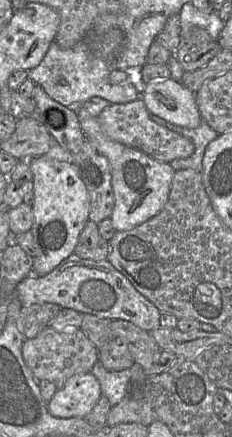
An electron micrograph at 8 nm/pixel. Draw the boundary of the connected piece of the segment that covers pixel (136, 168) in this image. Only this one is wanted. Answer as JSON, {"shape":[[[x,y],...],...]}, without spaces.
{"shape":[[[81,117],[80,125],[86,140],[105,156],[110,164],[114,207],[110,216],[116,232],[130,230],[157,215],[165,206],[175,170],[169,163],[152,159],[141,150],[110,139],[101,129],[96,117]]]}

